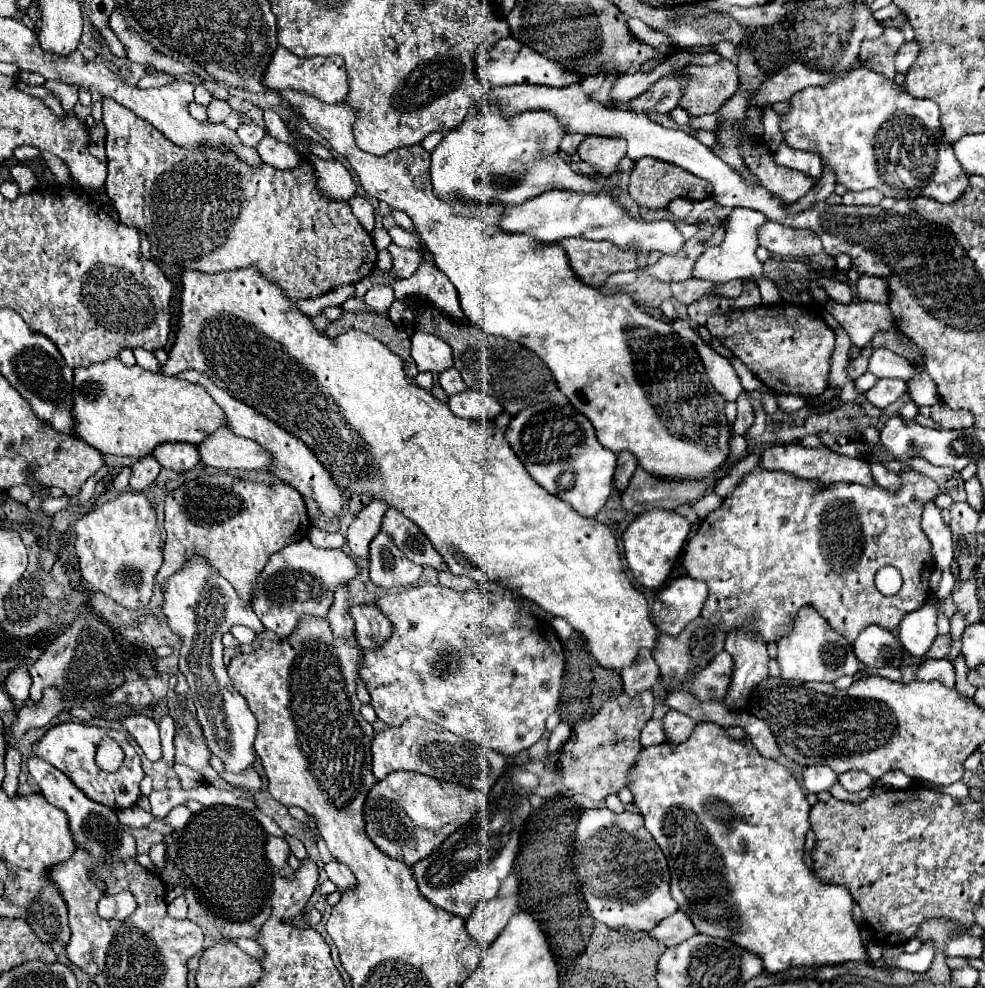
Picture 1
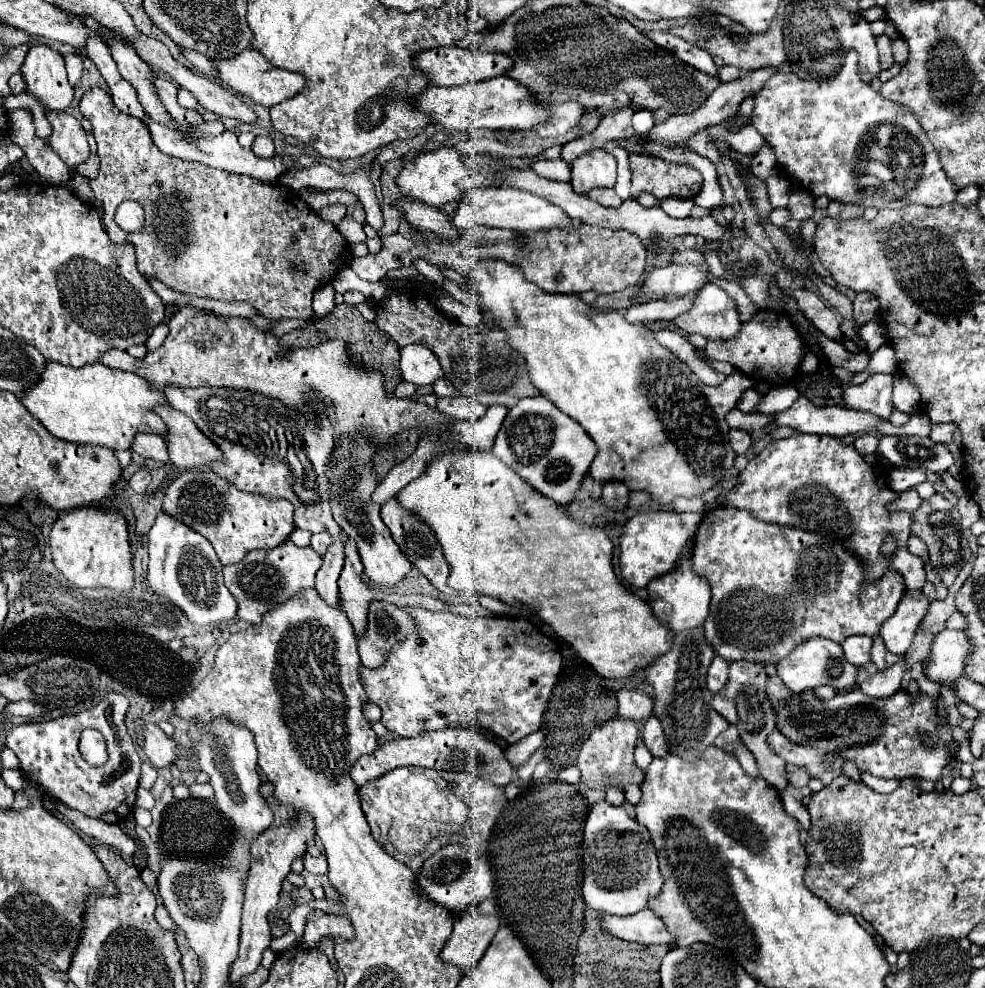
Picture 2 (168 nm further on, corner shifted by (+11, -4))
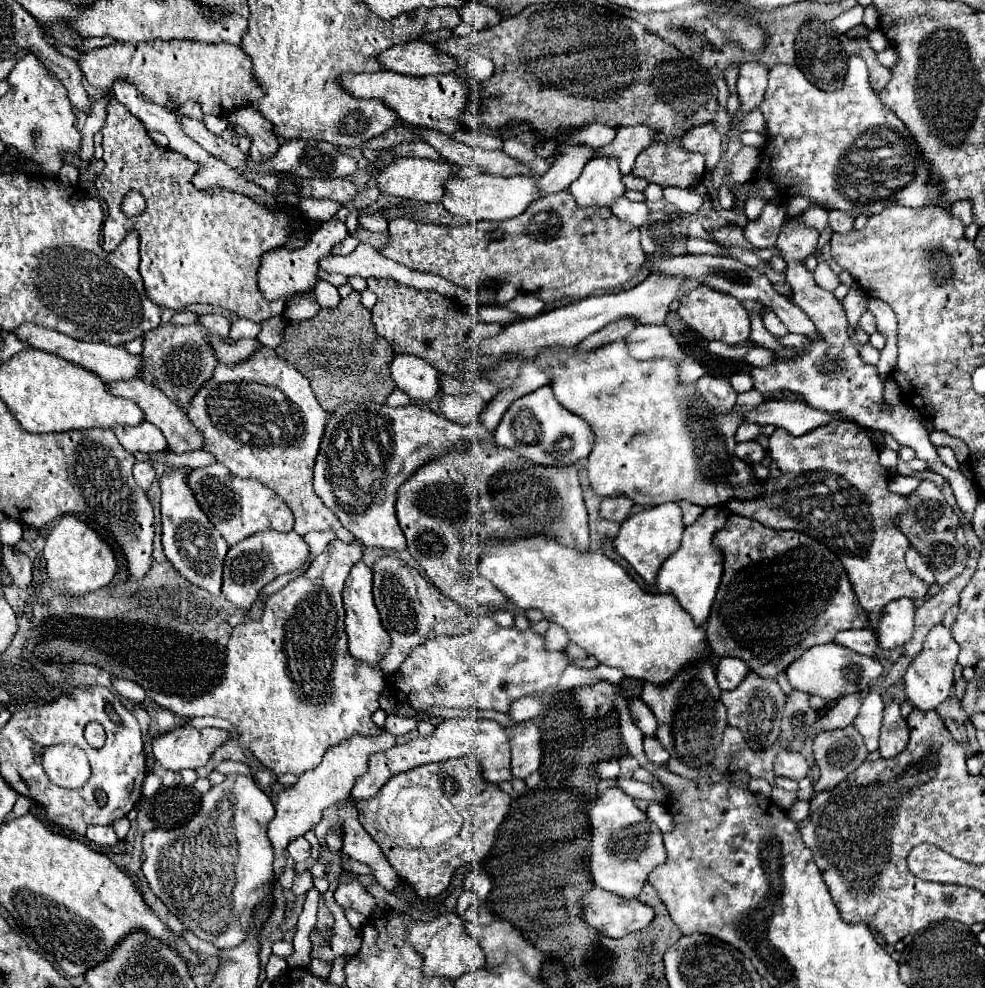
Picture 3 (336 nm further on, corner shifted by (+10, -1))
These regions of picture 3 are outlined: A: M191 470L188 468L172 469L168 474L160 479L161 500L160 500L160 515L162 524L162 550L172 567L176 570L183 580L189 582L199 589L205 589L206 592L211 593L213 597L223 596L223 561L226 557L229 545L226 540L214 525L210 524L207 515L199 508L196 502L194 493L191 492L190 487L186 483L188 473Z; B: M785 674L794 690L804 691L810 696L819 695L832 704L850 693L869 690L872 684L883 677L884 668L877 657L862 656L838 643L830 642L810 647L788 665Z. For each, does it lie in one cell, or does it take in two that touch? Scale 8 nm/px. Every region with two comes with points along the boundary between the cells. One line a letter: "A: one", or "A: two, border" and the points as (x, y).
A: one
B: one

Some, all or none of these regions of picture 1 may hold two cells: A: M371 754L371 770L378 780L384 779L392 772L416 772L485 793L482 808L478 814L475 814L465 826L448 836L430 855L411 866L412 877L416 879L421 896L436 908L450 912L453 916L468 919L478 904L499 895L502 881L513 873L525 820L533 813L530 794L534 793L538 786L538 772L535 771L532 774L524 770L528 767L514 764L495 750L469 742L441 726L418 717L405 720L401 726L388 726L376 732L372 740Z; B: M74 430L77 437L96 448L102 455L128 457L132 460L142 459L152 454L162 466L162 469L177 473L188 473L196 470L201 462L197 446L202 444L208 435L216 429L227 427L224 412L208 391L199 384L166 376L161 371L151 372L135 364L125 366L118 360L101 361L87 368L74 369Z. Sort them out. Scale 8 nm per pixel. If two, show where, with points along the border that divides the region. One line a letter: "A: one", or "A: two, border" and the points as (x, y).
A: two, border (508, 760), (501, 774), (486, 793)
B: two, border (196, 447), (192, 443), (185, 441), (165, 441), (160, 443), (152, 453)

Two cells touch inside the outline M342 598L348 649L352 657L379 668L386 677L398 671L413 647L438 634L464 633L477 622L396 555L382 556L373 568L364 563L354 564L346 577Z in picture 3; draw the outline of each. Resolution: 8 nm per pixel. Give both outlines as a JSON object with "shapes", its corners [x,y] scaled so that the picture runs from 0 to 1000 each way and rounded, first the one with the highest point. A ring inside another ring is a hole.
{"shapes":[[[[402,562],[388,563],[379,575],[379,603],[388,636],[396,645],[396,656],[385,665],[384,674],[390,684],[402,681],[406,672],[423,655],[445,642],[462,643],[480,636],[484,627],[469,618],[461,608],[449,602],[442,593],[408,569]]],[[[361,570],[355,575],[351,584],[348,599],[350,616],[350,639],[353,645],[353,657],[362,669],[374,671],[379,676],[385,676],[385,665],[396,656],[397,647],[388,636],[385,620],[381,614],[379,603],[379,579],[370,570]]]]}

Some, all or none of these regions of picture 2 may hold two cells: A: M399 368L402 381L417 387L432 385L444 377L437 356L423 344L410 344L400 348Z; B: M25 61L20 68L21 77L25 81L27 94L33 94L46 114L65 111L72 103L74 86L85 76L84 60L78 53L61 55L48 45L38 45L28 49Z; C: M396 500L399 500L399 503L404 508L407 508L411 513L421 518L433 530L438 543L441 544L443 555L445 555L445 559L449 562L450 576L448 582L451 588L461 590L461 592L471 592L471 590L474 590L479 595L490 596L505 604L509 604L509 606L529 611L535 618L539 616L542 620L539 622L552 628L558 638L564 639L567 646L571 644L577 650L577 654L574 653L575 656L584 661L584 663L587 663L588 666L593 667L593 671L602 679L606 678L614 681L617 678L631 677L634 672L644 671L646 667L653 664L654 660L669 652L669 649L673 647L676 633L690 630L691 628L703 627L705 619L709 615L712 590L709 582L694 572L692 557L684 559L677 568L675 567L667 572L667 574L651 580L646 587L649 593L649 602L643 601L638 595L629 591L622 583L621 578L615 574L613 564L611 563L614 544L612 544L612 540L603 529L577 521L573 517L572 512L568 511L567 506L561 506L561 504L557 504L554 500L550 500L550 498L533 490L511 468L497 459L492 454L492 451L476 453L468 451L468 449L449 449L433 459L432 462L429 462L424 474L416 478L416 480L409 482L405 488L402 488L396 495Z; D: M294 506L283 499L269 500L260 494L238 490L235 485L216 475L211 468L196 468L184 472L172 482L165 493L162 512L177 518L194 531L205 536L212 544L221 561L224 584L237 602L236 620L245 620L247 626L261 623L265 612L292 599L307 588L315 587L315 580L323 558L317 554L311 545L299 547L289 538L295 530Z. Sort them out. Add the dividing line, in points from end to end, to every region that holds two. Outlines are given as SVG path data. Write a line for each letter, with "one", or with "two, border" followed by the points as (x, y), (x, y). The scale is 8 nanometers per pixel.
A: one
B: two, border (62, 55), (66, 79), (73, 86)
C: two, border (648, 602), (652, 612), (675, 633)
D: two, border (287, 539), (272, 547), (249, 550), (239, 562), (222, 565)

